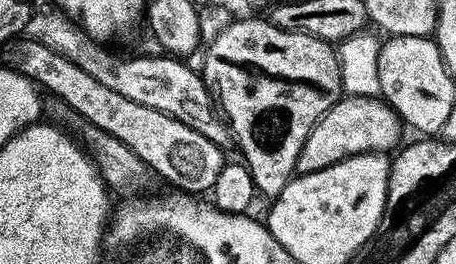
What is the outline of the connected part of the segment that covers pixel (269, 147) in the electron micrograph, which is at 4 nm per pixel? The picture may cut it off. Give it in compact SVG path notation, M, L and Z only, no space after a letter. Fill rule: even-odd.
M234 21L224 33L212 44L209 44L210 52L206 55L206 75L204 71L204 83L207 88L215 89L216 99L222 102L221 114L230 118L230 127L234 130L234 135L238 138L238 143L242 146L242 151L246 154L244 164L252 175L255 189L259 196L267 195L270 201L279 199L290 180L295 178L298 169L298 158L304 149L304 145L314 124L318 123L327 111L330 110L332 102L339 94L340 89L332 89L330 85L320 85L316 81L304 79L304 77L276 77L268 71L258 71L258 69L248 69L242 63L252 63L252 65L264 65L264 53L268 49L267 44L262 41L253 40L256 33L254 31L255 22ZM248 51L261 51L262 55L248 55Z

